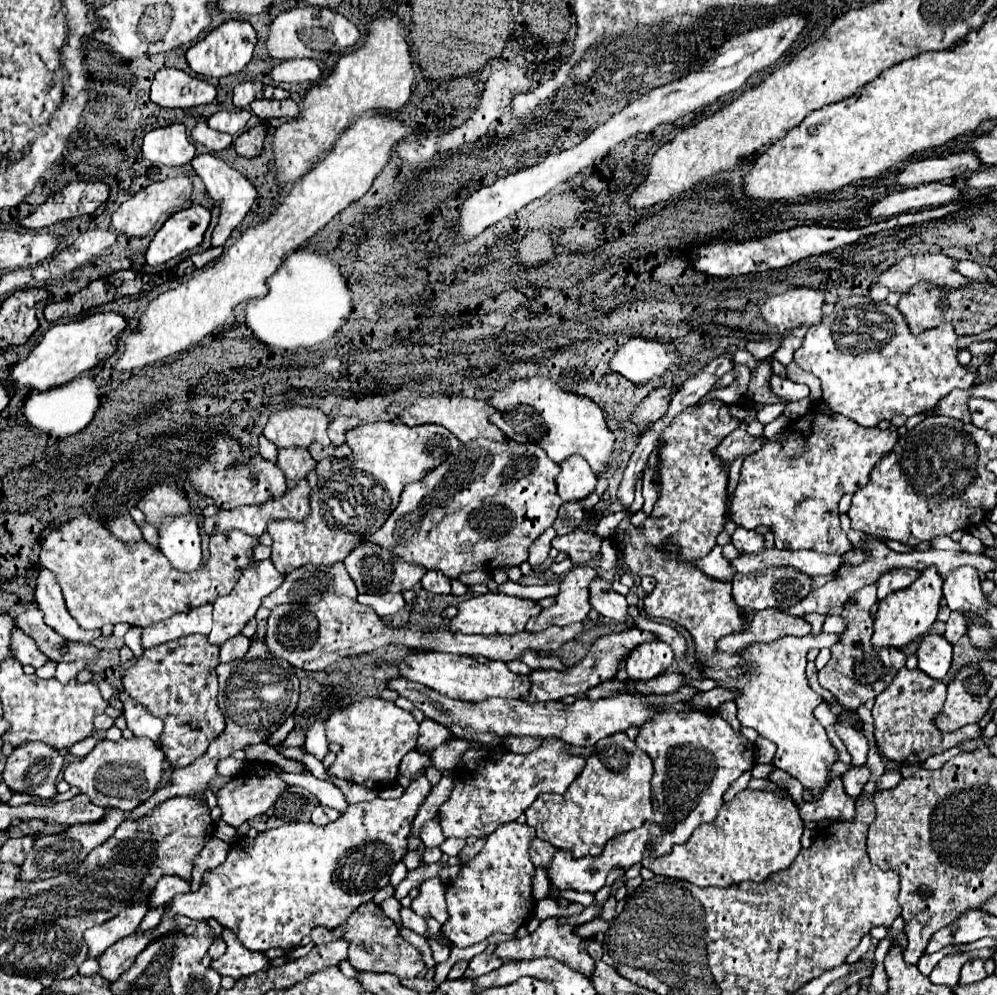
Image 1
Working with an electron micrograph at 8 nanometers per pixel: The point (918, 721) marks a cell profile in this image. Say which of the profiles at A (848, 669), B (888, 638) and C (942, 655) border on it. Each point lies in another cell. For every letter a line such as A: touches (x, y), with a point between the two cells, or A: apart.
A: touches (890, 681)
B: apart
C: touches (928, 674)

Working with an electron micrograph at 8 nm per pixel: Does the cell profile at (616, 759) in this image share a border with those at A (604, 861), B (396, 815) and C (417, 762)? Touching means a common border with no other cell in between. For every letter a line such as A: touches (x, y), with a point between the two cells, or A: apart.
A: touches (633, 828)
B: apart
C: apart

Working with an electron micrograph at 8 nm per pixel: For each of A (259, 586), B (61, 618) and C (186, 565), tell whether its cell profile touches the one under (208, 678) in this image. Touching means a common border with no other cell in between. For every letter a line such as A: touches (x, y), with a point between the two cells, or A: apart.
A: touches (211, 642)
B: apart
C: apart

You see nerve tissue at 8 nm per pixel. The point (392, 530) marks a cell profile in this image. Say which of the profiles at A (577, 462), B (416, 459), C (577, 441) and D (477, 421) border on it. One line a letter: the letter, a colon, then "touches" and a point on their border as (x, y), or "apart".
A: touches (556, 485)
B: touches (405, 486)
C: touches (540, 448)
D: touches (485, 438)

